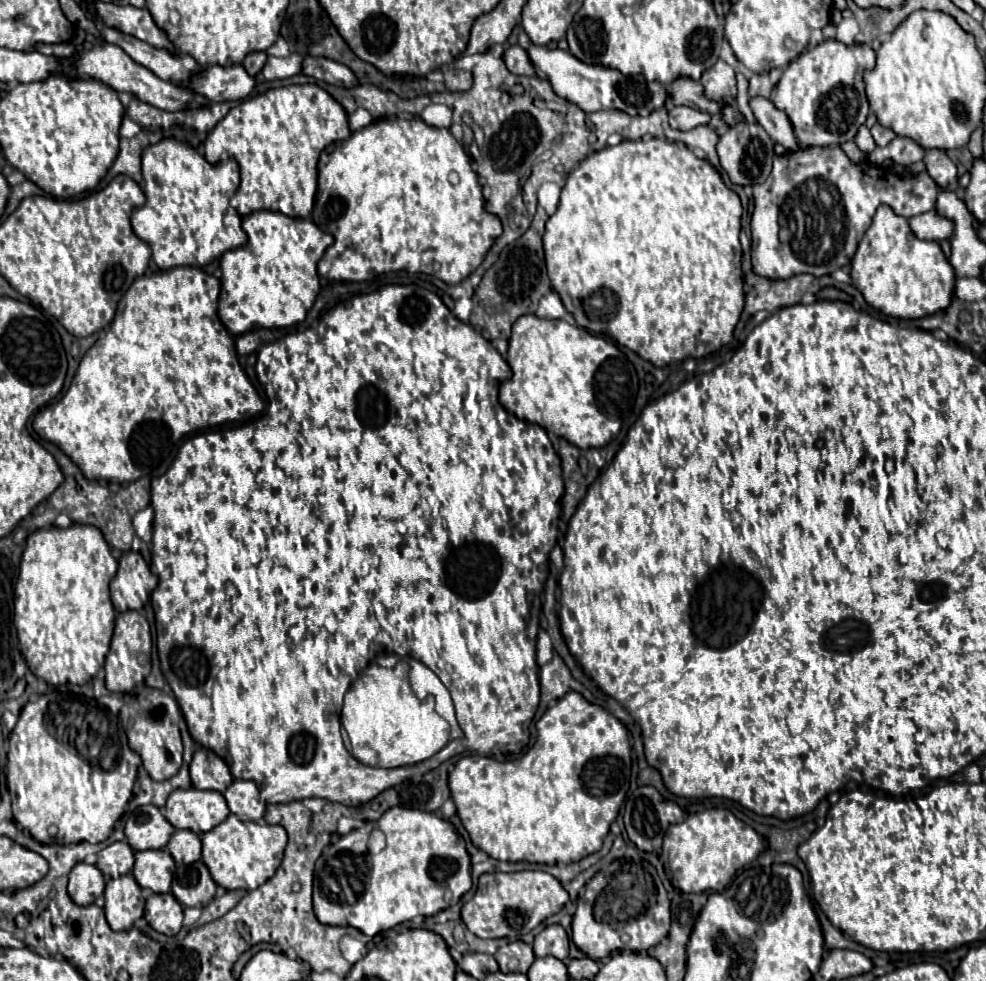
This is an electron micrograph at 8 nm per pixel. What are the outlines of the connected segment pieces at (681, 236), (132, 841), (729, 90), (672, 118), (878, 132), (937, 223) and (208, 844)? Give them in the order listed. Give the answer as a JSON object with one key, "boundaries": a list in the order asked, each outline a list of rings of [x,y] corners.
{"boundaries":[[[[625,140],[617,146],[609,146],[585,158],[577,170],[567,176],[567,182],[561,190],[561,200],[557,212],[547,220],[543,246],[545,246],[545,262],[547,274],[553,290],[561,296],[567,312],[573,314],[575,322],[589,330],[611,336],[617,344],[627,346],[637,352],[643,360],[649,360],[653,366],[663,368],[673,362],[681,362],[685,358],[703,358],[721,350],[721,346],[729,344],[733,338],[733,330],[739,322],[743,310],[743,272],[741,272],[741,200],[739,196],[725,186],[719,172],[703,158],[695,156],[687,146],[675,142],[653,140]]],[[[139,806],[125,824],[125,836],[133,850],[165,848],[173,832],[175,828],[165,820],[157,806]]],[[[717,60],[717,64],[703,74],[701,84],[705,88],[705,94],[711,100],[733,102],[737,98],[737,78],[735,78],[735,70],[733,70],[733,66],[729,66],[723,60]]],[[[669,104],[667,112],[669,112],[669,126],[675,130],[691,130],[695,126],[709,124],[709,120],[711,120],[709,114],[703,114],[695,108],[689,108],[689,106]]],[[[877,122],[877,124],[871,128],[871,136],[873,136],[873,140],[875,140],[877,146],[887,146],[887,144],[895,138],[895,132],[889,130],[889,128],[885,128],[885,126],[881,126],[881,124]]],[[[935,210],[909,218],[909,226],[917,238],[923,240],[945,240],[953,232],[953,222],[941,218]]],[[[229,814],[225,822],[201,834],[201,840],[203,862],[219,886],[225,890],[255,890],[277,872],[283,860],[287,832],[283,826],[271,826],[267,822],[241,822],[235,814]]]]}

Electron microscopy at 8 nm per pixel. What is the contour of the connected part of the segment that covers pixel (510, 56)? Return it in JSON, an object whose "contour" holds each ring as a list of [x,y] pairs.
{"contour":[[[521,46],[507,48],[503,54],[503,60],[505,60],[509,72],[523,74],[523,76],[535,76],[535,66],[525,48],[521,48]]]}

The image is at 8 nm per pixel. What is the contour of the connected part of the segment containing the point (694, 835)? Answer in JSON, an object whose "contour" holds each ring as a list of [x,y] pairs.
{"contour":[[[705,810],[691,814],[681,824],[669,826],[663,838],[661,862],[665,874],[681,892],[701,894],[707,890],[723,892],[735,872],[753,862],[763,850],[763,838],[745,822],[737,820],[729,810]]]}

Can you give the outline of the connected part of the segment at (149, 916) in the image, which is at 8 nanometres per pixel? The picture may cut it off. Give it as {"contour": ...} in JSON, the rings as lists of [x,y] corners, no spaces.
{"contour":[[[171,892],[151,894],[145,904],[145,920],[153,930],[165,936],[175,936],[183,924],[183,906]]]}

